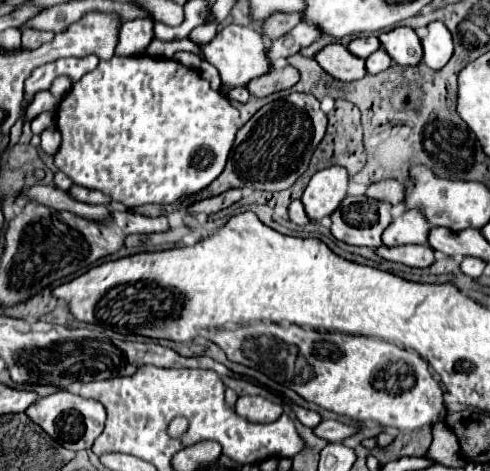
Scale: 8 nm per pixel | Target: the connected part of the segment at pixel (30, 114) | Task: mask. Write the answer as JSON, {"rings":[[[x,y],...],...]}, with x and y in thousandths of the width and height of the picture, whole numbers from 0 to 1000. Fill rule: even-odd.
{"rings":[[[82,193],[69,214],[61,219],[61,227],[53,231],[53,253],[65,257],[73,253],[82,240],[90,236],[114,236],[118,231],[118,210],[102,197],[102,193]]]}

